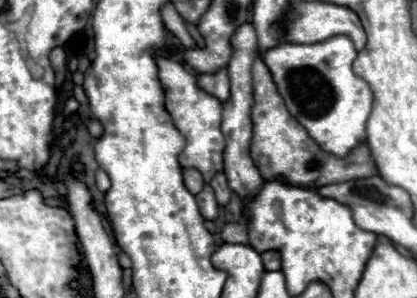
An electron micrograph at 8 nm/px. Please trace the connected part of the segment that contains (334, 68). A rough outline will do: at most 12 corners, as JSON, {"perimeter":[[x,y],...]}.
{"perimeter":[[344,35],[262,57],[324,151],[366,143],[368,83]]}

